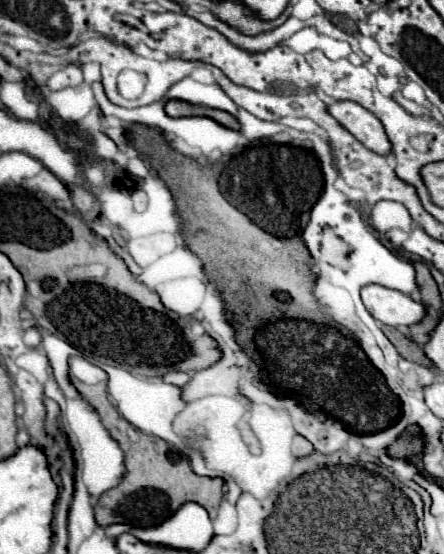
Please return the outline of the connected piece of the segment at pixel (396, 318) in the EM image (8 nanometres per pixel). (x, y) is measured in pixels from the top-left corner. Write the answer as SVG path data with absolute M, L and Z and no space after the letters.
M377 284L363 286L361 300L369 314L385 326L411 326L425 316L425 308L421 302L415 302L409 294L381 288Z

